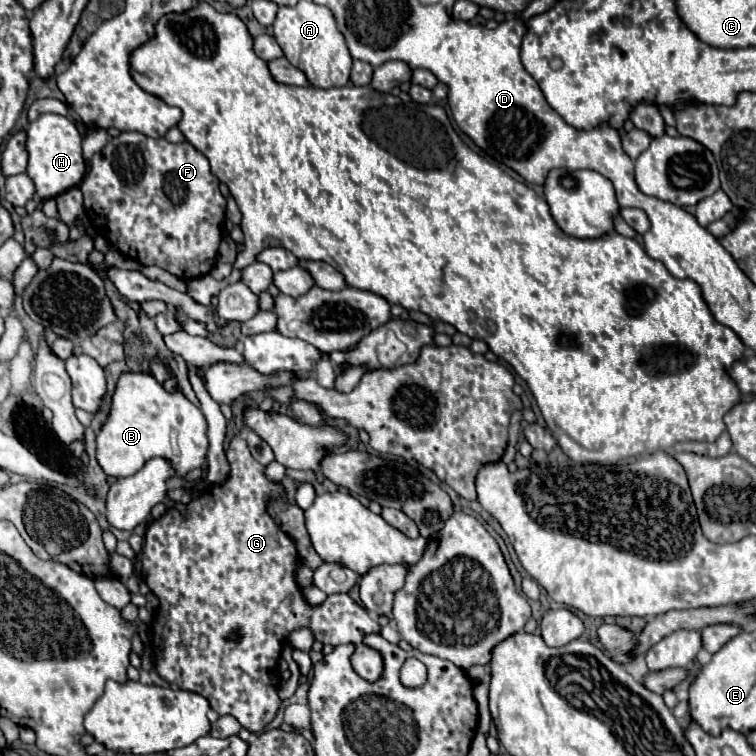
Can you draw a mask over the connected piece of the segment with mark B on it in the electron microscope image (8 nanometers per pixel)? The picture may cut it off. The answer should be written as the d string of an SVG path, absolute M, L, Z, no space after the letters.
M128 372L118 380L110 416L96 438L98 462L106 474L124 478L138 472L150 458L162 456L174 462L174 468L182 478L192 470L192 466L202 468L206 464L206 428L208 424L200 408L188 402L180 390L178 394L166 394L162 384L158 384L152 376Z

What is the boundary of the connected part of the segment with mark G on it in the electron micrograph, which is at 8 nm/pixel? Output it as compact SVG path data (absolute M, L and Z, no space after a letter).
M236 436L232 442L230 442L230 448L226 450L226 456L228 456L228 462L230 462L230 476L224 484L220 486L212 486L208 488L200 498L192 500L188 506L186 506L186 516L180 514L178 510L168 510L162 518L154 520L148 530L146 530L146 542L144 542L144 548L142 548L142 556L140 556L140 562L142 562L142 576L144 576L144 582L148 584L148 588L158 596L160 600L160 608L150 624L150 630L152 630L152 646L154 646L154 652L156 652L156 670L158 674L168 680L170 684L178 684L178 688L182 690L190 690L190 692L196 692L200 696L204 696L208 702L210 702L210 708L216 710L220 716L224 714L230 714L234 716L242 728L254 732L254 734L260 734L264 730L264 726L268 722L272 722L272 718L276 716L278 708L280 708L280 696L278 696L278 656L280 656L280 650L286 642L286 636L292 632L292 630L298 630L298 628L310 628L314 632L314 638L320 640L322 644L332 644L332 646L338 646L338 644L348 644L348 642L362 642L362 638L366 634L372 634L372 632L380 632L380 624L376 622L376 618L370 618L370 614L360 606L356 604L348 594L340 594L340 606L308 606L302 598L302 592L300 592L300 586L296 584L294 580L294 570L296 570L296 564L298 564L298 552L296 552L296 546L294 542L284 534L280 532L280 528L276 526L276 522L270 518L268 510L266 510L266 504L268 504L268 498L274 498L274 496L284 496L284 490L282 490L282 484L274 484L270 480L266 480L264 476L264 466L258 464L248 446L246 446L246 440L242 436Z

